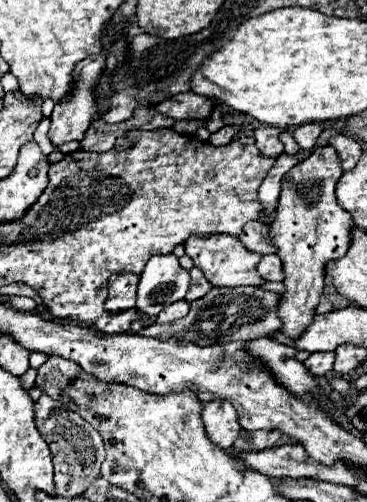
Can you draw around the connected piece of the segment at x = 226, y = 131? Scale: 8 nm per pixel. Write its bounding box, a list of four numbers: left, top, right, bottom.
[209,125,238,145]

